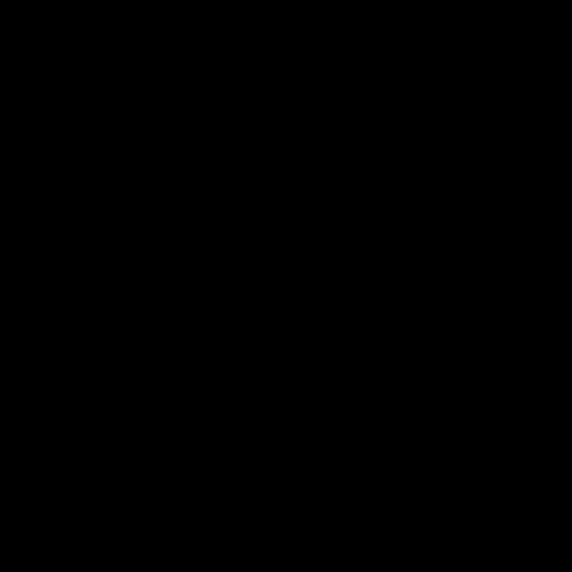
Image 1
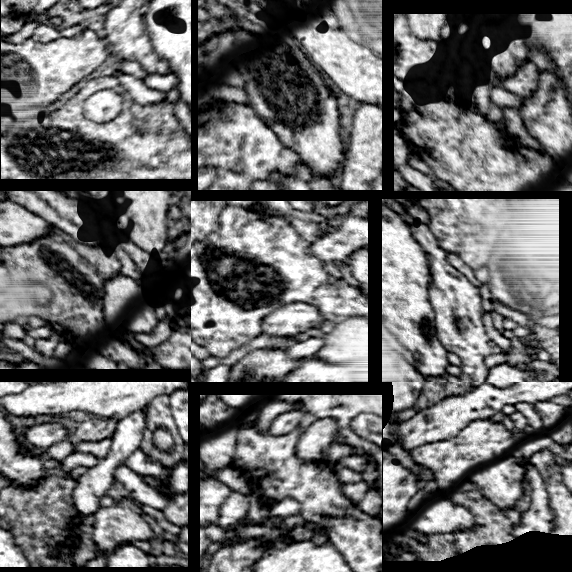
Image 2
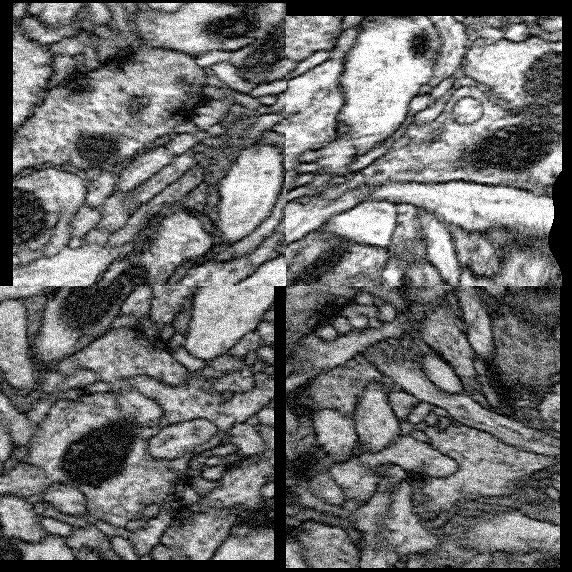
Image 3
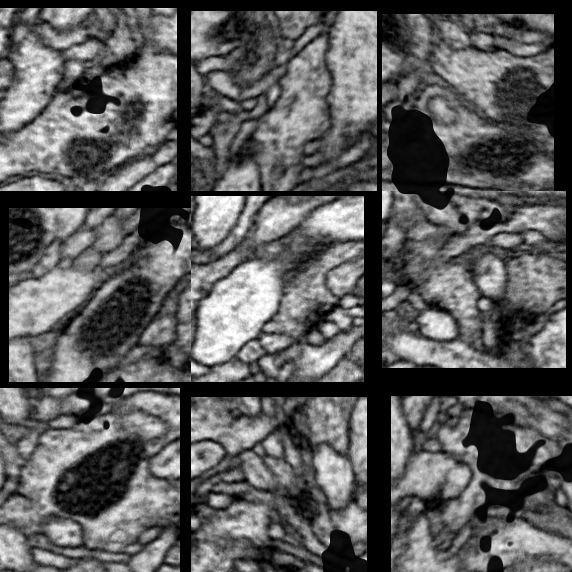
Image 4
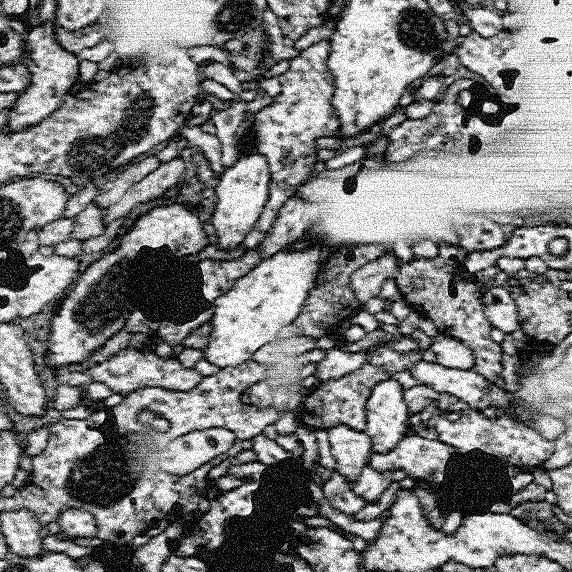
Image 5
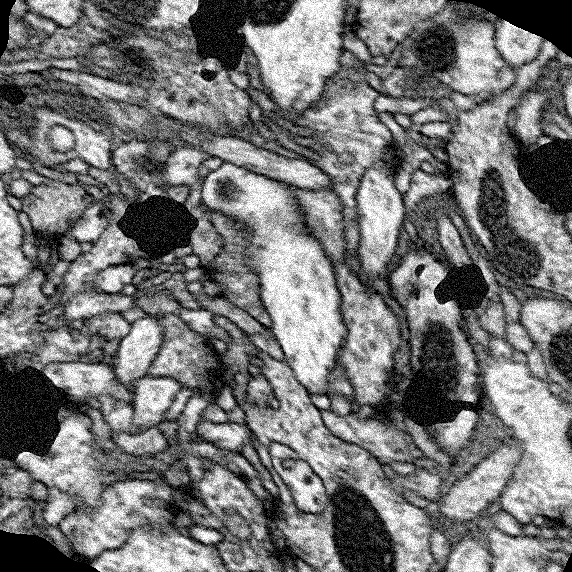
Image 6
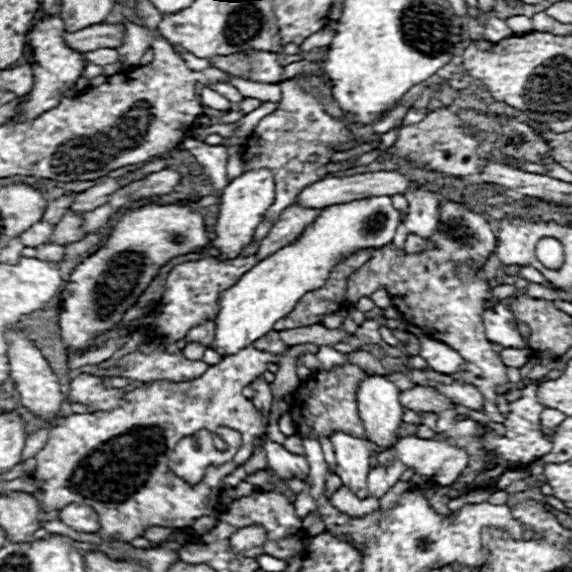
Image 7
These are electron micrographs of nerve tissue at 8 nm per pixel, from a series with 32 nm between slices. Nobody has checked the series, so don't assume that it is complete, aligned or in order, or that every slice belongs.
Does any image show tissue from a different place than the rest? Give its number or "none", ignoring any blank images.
none

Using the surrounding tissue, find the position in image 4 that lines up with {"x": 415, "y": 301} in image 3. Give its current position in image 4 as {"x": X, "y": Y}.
{"x": 417, "y": 273}

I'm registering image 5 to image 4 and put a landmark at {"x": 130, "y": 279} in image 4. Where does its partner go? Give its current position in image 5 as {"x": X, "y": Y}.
{"x": 118, "y": 263}

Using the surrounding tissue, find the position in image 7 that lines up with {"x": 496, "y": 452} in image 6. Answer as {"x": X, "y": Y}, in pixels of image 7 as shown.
{"x": 29, "y": 339}

